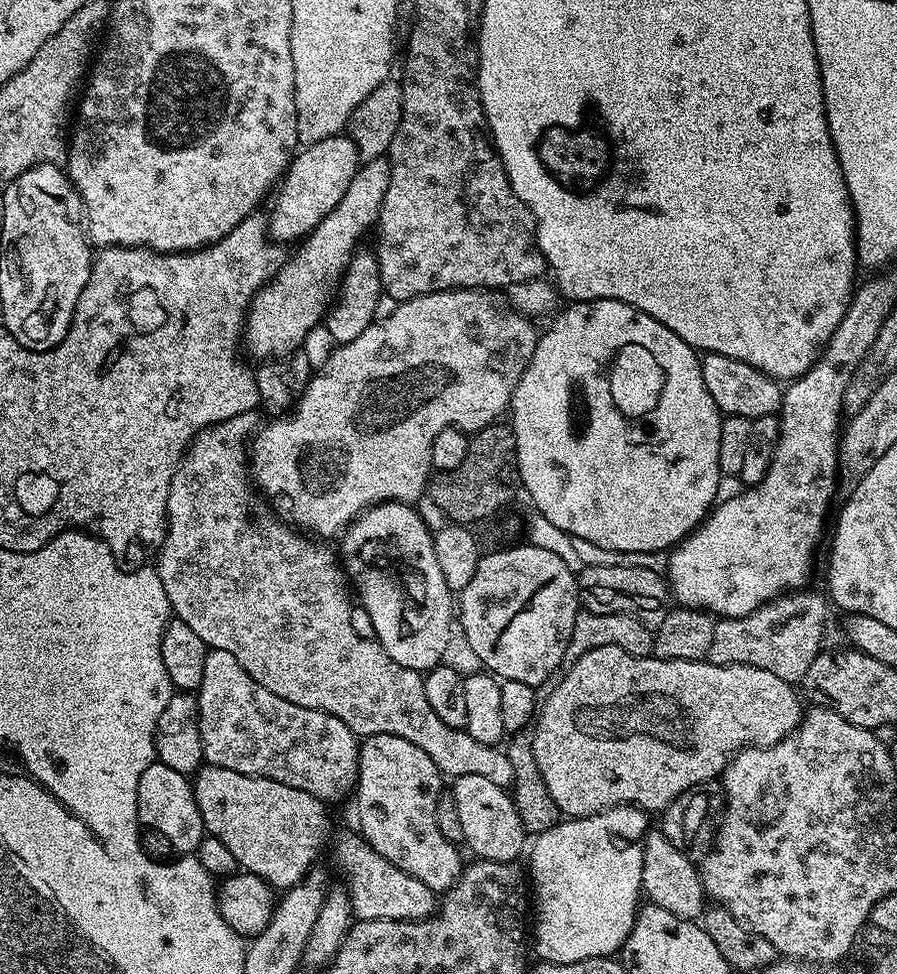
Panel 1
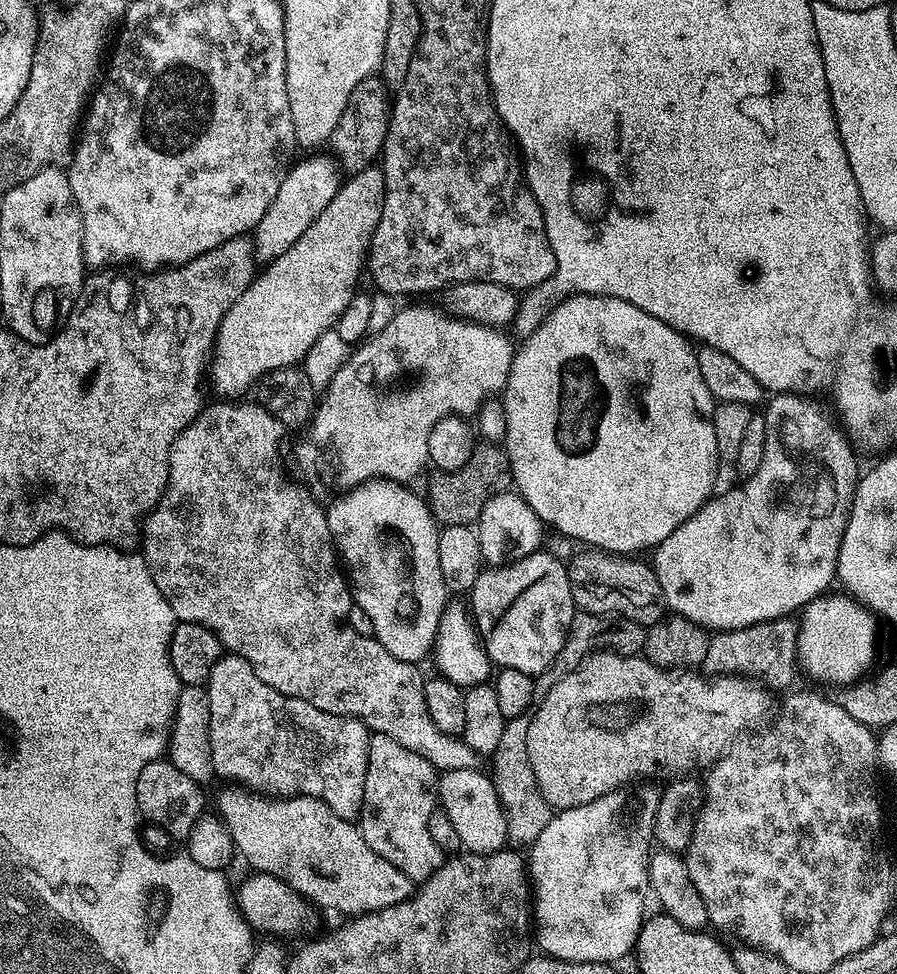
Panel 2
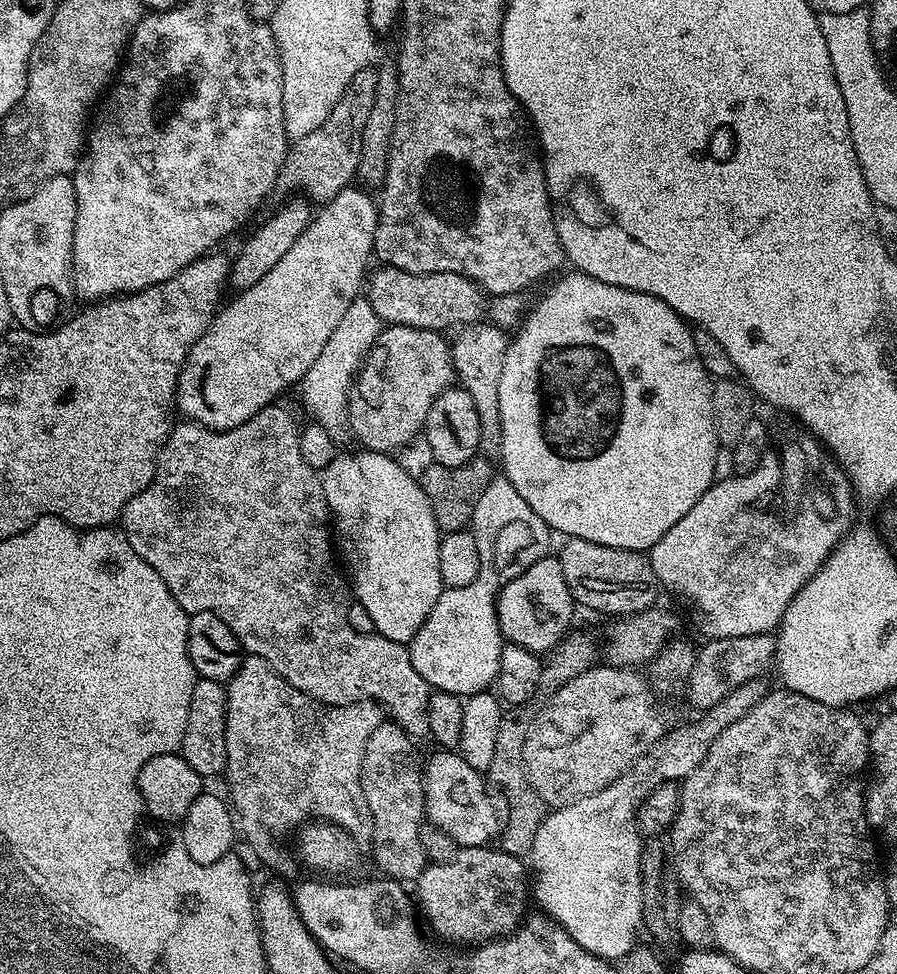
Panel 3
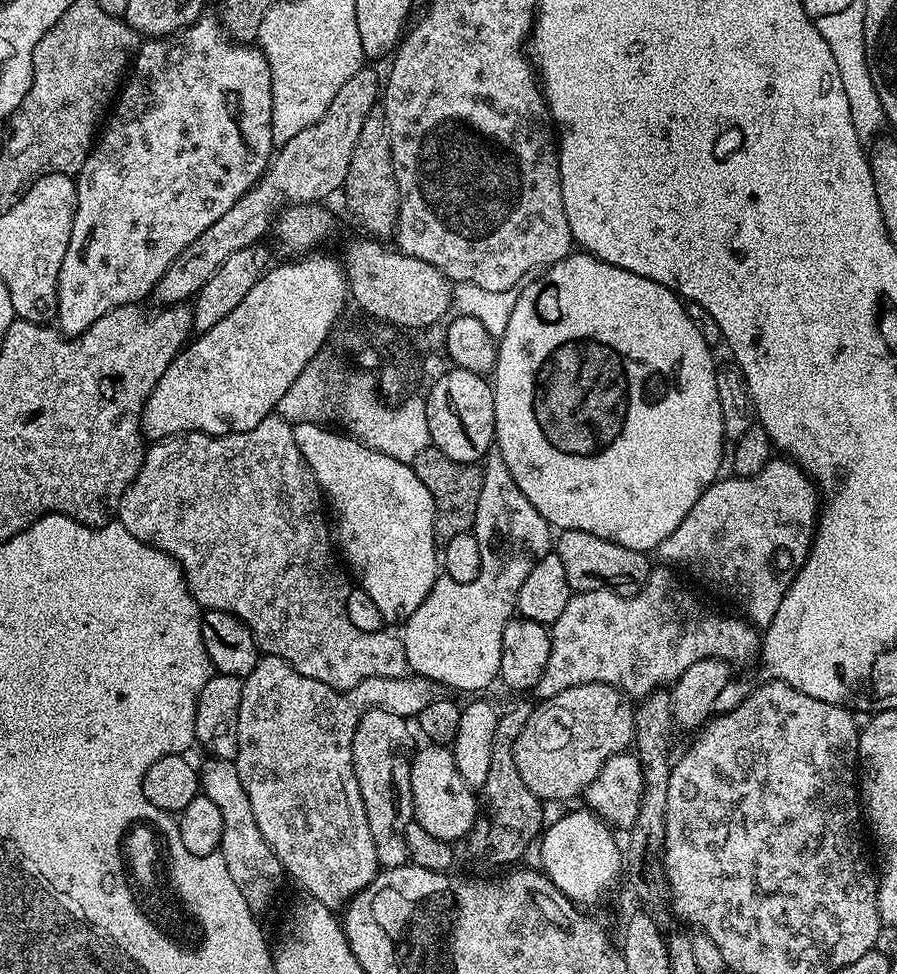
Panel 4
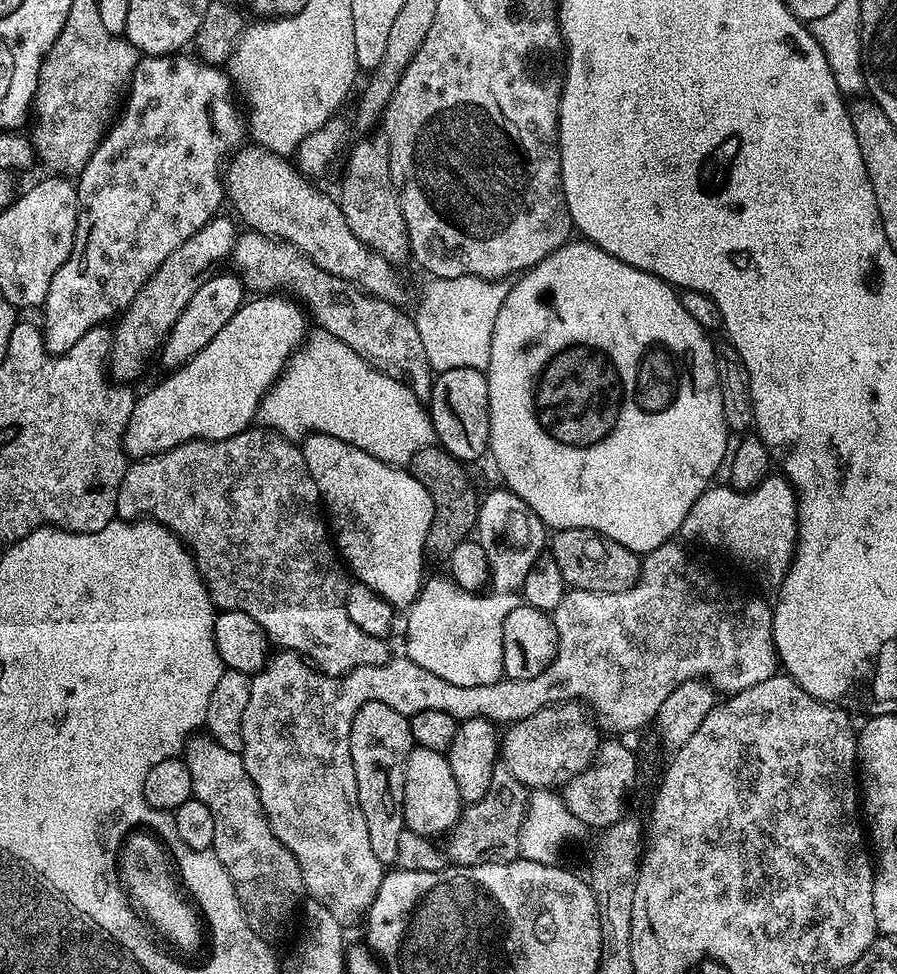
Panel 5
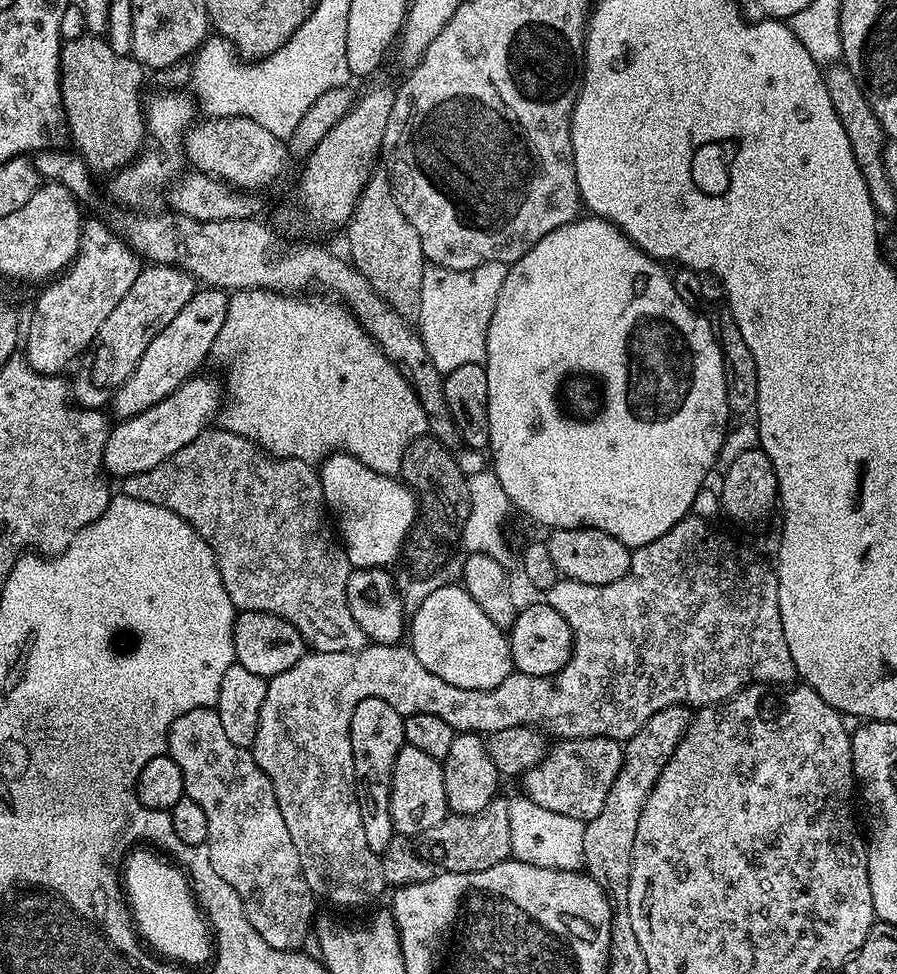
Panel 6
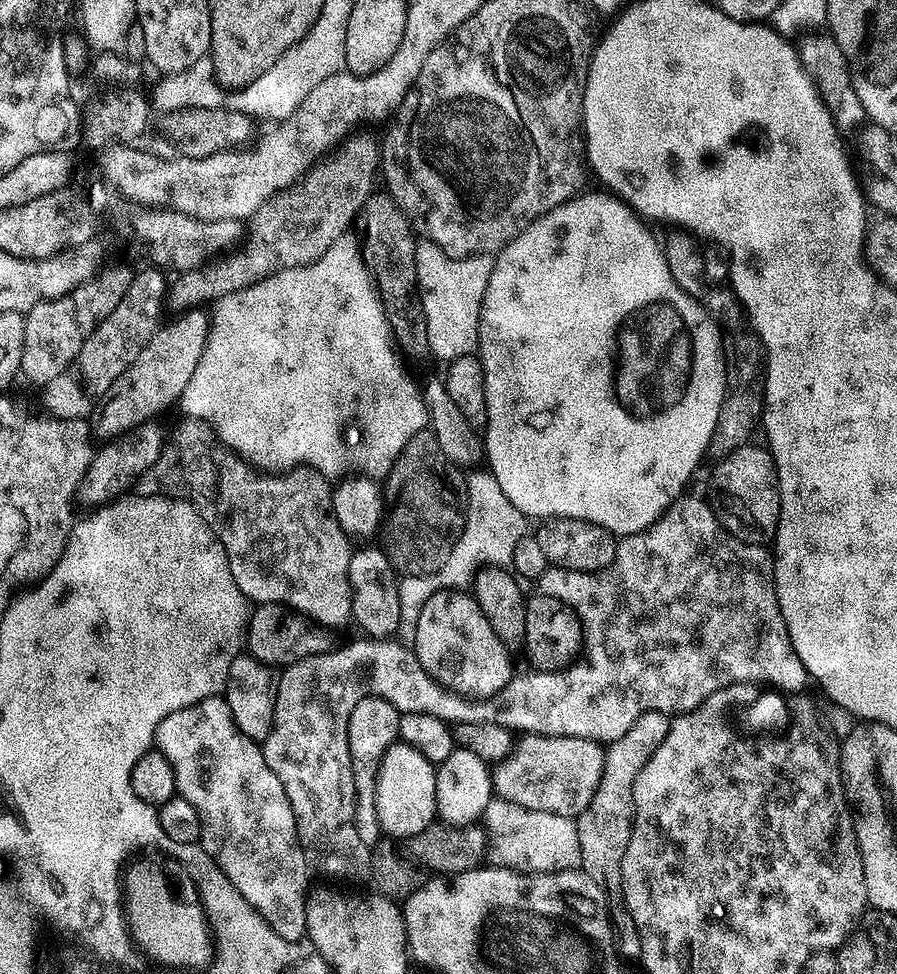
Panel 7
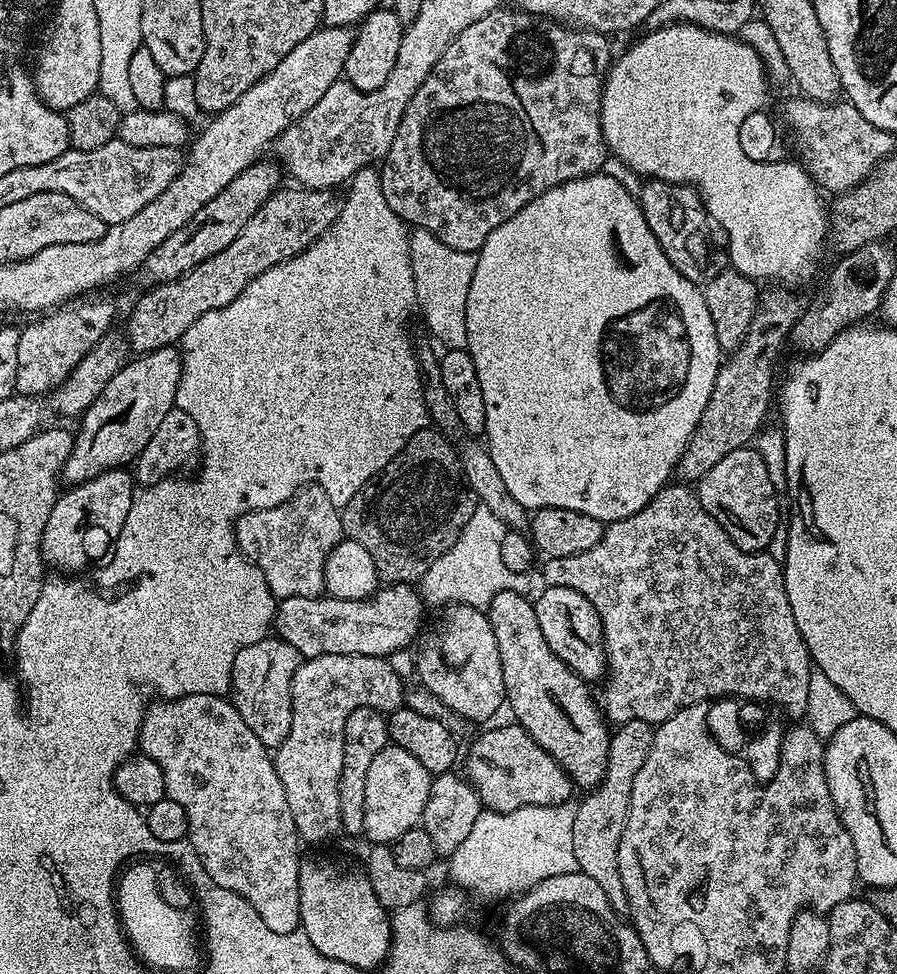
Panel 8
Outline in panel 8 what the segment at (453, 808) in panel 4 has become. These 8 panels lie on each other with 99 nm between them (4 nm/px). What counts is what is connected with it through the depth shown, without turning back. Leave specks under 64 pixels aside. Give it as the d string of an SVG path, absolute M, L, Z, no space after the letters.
M389 742L382 750L378 750L370 771L366 773L366 822L364 823L363 839L369 845L387 844L391 846L406 830L417 827L423 821L426 810L426 798L430 798L430 786L434 776L414 758L414 754L402 750L402 746Z

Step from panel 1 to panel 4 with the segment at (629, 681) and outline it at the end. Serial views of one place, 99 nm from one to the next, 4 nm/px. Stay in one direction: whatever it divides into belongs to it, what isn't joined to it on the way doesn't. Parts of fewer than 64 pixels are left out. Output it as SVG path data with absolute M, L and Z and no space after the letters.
M579 684L533 707L522 734L514 742L514 766L518 766L522 782L542 802L569 802L598 778L608 758L633 747L635 735L636 713L619 688Z

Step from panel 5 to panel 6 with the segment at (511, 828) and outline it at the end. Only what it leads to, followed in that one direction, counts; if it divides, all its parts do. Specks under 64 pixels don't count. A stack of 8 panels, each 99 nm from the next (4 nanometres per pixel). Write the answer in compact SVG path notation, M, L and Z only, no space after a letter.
M497 798L486 810L474 814L449 814L442 822L422 830L414 837L416 852L446 872L481 872L498 866L512 856L510 846L510 814L508 800Z

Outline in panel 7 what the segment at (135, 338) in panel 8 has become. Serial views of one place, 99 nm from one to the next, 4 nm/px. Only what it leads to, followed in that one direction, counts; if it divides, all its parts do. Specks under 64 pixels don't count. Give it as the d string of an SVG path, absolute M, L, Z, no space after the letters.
M360 135L343 141L328 159L317 164L301 180L262 202L247 221L239 247L209 259L201 268L179 273L167 289L167 307L172 307L176 314L204 308L276 272L312 264L322 258L334 242L345 239L347 232L344 231L355 220L357 222L365 202L373 195L372 179L375 176L377 179L380 163L381 145Z

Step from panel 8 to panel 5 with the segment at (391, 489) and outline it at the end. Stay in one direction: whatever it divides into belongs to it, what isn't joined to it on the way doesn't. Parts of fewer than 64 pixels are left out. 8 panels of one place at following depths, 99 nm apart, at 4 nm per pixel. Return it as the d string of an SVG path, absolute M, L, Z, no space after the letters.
M439 446L418 450L418 454L414 454L410 465L412 476L418 478L418 482L422 482L422 486L426 486L426 490L434 502L434 518L430 522L430 530L426 534L424 550L431 559L433 556L440 562L447 561L448 556L454 554L454 546L458 546L458 542L469 539L476 527L480 500L478 492L476 496L476 488L472 485L468 472L464 468L467 467L461 461L455 460L446 449Z

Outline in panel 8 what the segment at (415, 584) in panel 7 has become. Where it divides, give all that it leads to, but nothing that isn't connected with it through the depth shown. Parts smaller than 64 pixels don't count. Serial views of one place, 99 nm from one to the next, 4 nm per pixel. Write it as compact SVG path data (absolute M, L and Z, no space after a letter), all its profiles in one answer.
M477 506L470 514L470 522L458 534L458 541L433 563L426 574L418 581L418 591L425 605L463 606L466 608L487 609L494 594L502 590L524 592L525 573L509 570L502 563L502 538L505 534L504 523L498 514Z

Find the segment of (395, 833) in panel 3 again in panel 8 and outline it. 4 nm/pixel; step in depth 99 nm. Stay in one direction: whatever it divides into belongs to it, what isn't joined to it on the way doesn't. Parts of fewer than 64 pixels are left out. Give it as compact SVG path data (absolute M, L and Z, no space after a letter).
M359 708L346 718L342 742L342 774L338 782L338 810L343 835L363 837L366 822L366 773L378 754L390 742L385 713L373 708Z

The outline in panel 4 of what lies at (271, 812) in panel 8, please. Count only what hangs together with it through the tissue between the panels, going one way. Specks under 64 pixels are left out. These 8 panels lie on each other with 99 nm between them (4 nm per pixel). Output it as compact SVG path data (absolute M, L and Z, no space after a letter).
M215 758L205 761L204 768L202 764L199 769L202 794L214 802L222 814L222 836L218 851L222 858L226 858L226 870L230 870L230 878L234 878L234 886L242 890L246 906L250 906L253 914L261 914L275 898L280 883L286 880L284 867L274 850L270 850L266 838L262 838L258 822L254 822L254 810L250 810L250 798L246 798L246 790L242 786L242 778L238 778L235 763Z

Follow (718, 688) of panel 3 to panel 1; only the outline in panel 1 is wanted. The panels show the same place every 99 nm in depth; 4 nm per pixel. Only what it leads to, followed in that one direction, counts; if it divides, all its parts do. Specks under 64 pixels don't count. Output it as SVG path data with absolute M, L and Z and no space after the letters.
M797 590L776 597L745 616L720 618L714 626L714 642L706 657L709 664L745 664L758 666L758 670L770 670L787 684L801 683L810 670L810 662L822 650L824 623L828 620L829 601L825 593Z

